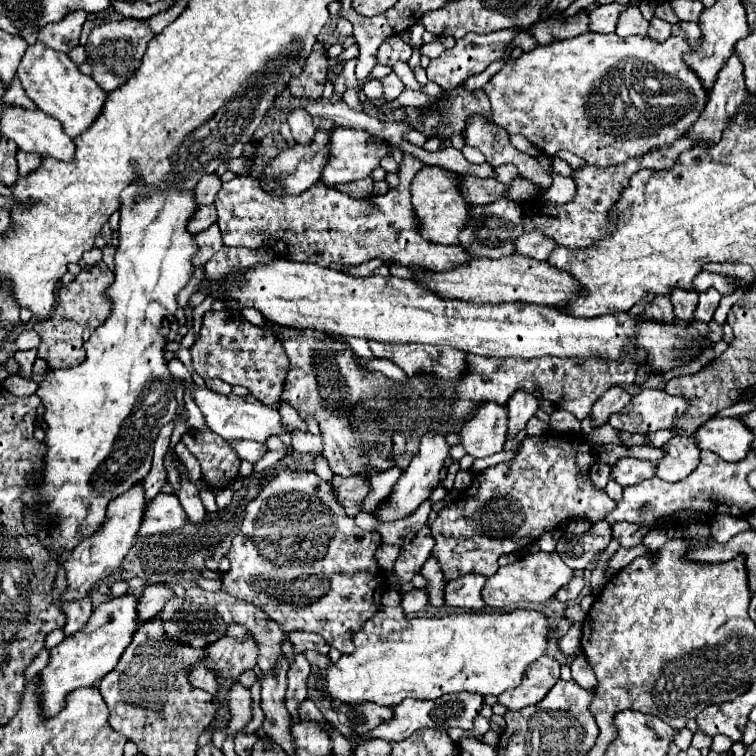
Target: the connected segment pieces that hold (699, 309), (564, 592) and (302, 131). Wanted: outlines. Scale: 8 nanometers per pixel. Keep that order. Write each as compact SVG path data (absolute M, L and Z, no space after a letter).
M706 290L700 294L700 302L696 306L696 312L694 312L694 320L712 320L714 316L714 310L718 308L718 302L720 302L720 294L716 290Z
M572 578L570 584L566 584L564 588L558 590L556 598L558 598L560 602L574 602L574 600L580 596L582 588L584 588L584 578Z
M304 108L292 110L290 116L288 116L288 124L292 128L296 144L310 144L312 142L316 128L312 126L312 118L308 116L308 112L304 112Z

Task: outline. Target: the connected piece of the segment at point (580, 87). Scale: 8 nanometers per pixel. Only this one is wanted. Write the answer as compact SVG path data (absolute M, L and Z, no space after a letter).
M586 32L570 40L536 46L532 52L506 64L484 86L492 104L492 122L502 126L508 134L526 136L550 156L556 156L558 150L568 150L592 166L608 168L622 164L652 148L672 144L672 140L684 136L700 118L710 92L684 62L684 54L688 52L692 52L692 46L680 36L670 36L656 44L656 40L648 36L620 38L618 34L598 32Z

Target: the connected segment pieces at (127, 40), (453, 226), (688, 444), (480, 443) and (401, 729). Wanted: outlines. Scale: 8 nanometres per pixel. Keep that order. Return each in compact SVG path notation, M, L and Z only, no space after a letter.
M114 20L106 22L92 30L86 42L86 56L88 64L92 66L92 78L104 92L114 92L124 82L136 76L136 70L142 64L142 56L146 52L148 42L152 40L152 30L144 20Z
M424 166L410 184L412 192L412 206L420 220L420 228L424 230L424 238L436 244L458 244L458 234L468 226L470 204L464 200L460 190L460 174L438 168L438 166Z
M674 436L664 446L666 456L656 466L656 476L666 482L678 482L686 478L700 462L700 448L692 436Z
M486 402L476 416L460 430L460 442L474 458L486 458L504 448L504 436L508 434L508 406Z
M456 692L448 696L440 696L440 700L404 700L404 704L398 704L394 708L394 718L378 728L374 728L370 734L362 738L382 738L382 740L404 740L408 738L414 730L420 728L440 728L440 730L450 730L450 728L472 728L472 720L480 714L482 708L482 696L474 692Z

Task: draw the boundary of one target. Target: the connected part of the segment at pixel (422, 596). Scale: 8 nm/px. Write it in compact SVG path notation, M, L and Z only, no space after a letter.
M420 588L420 590L412 590L412 592L406 592L402 596L402 608L406 614L410 612L420 612L428 606L428 592L426 588Z

